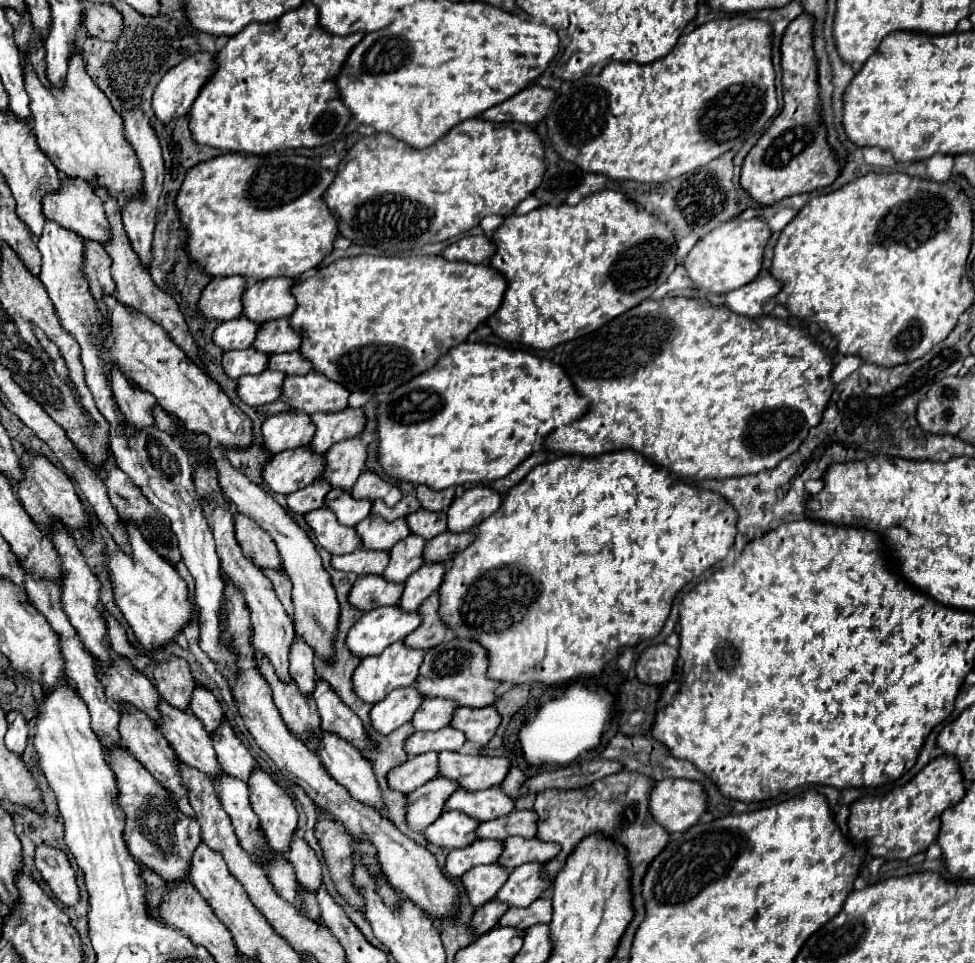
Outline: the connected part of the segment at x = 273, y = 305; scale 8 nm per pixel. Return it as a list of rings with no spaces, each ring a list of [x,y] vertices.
[[[267,278],[253,282],[245,288],[241,298],[243,316],[257,324],[289,316],[295,310],[291,284],[291,278]]]

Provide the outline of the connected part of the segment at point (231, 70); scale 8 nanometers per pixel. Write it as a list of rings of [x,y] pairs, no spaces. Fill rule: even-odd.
[[[309,2],[285,12],[269,24],[249,24],[231,36],[221,52],[215,54],[217,70],[201,88],[189,110],[189,130],[193,142],[225,152],[269,154],[287,148],[313,148],[333,142],[351,120],[349,110],[339,100],[335,78],[351,48],[363,34],[333,36],[327,34],[317,20],[317,8]]]

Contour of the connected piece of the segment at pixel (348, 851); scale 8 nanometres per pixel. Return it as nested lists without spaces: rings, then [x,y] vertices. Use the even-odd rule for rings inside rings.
[[[323,810],[315,826],[315,836],[319,840],[319,846],[323,848],[323,856],[327,860],[331,878],[339,894],[345,896],[353,906],[363,910],[363,900],[355,892],[351,882],[351,868],[353,868],[353,848],[349,848],[353,842],[351,836],[345,834],[345,830]]]

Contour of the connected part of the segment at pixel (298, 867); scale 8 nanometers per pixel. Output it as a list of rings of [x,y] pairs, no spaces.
[[[293,834],[293,838],[291,838],[287,858],[295,868],[299,884],[311,892],[317,890],[321,884],[321,864],[317,860],[313,848],[303,838],[299,838],[297,834]]]

